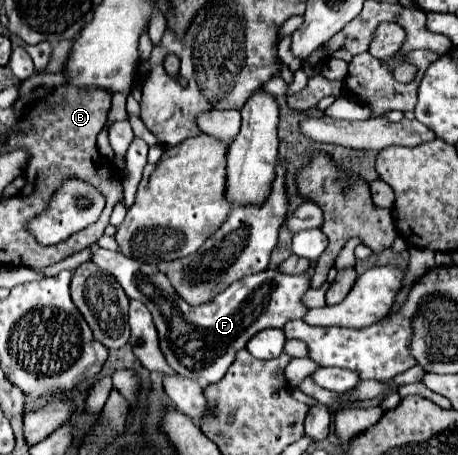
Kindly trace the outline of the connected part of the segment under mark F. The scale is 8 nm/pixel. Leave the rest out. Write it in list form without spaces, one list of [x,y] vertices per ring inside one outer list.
[[[93,247],[93,263],[101,271],[111,273],[129,299],[137,299],[147,305],[159,331],[159,347],[167,363],[177,375],[195,379],[199,385],[219,381],[227,373],[237,351],[245,349],[247,341],[257,331],[267,327],[283,327],[287,321],[303,319],[307,313],[301,305],[303,293],[311,287],[311,279],[307,275],[285,275],[277,269],[267,269],[239,279],[211,301],[191,307],[175,293],[173,285],[167,281],[167,275],[151,263],[135,261],[123,253],[101,247]]]

